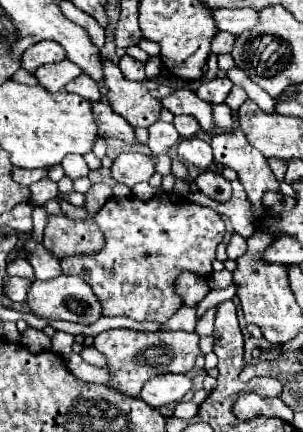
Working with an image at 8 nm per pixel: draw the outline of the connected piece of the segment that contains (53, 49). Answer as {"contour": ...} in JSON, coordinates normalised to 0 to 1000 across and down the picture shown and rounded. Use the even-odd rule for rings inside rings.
{"contour":[[[142,93],[142,97],[122,97],[116,106],[102,106],[96,116],[83,116],[83,125],[69,134],[69,148],[76,148],[83,162],[116,167],[122,153],[135,153],[135,148],[201,144],[201,139],[215,139],[208,106],[175,97],[175,93]]]}

